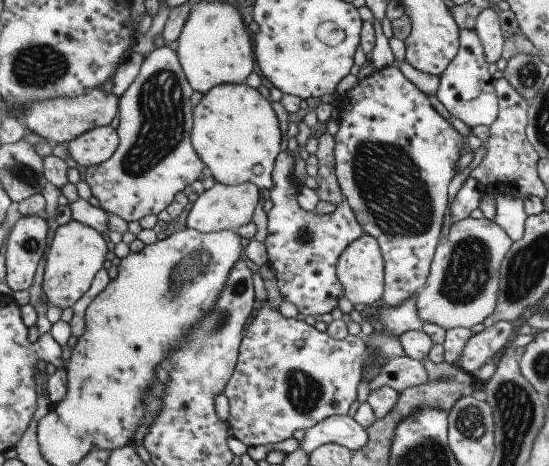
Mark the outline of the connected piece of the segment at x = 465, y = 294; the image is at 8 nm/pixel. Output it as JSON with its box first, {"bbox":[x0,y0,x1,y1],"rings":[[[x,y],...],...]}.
{"bbox":[414,216,512,329],"rings":[[[469,216],[455,222],[434,251],[426,284],[414,295],[418,316],[423,322],[436,323],[443,329],[469,328],[484,323],[495,311],[500,267],[512,244],[509,234],[494,221]]]}

